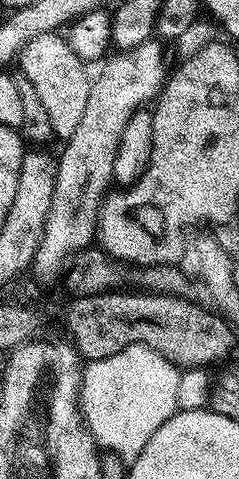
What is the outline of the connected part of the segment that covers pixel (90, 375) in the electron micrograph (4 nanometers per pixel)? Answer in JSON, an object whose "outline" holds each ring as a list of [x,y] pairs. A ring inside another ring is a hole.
{"outline":[[[134,344],[109,358],[90,361],[83,370],[83,387],[79,394],[79,402],[85,427],[95,437],[100,449],[115,452],[123,461],[130,462],[145,450],[145,442],[161,430],[161,426],[174,416],[177,411],[177,384],[180,369],[170,364],[157,350],[144,344]]]}

